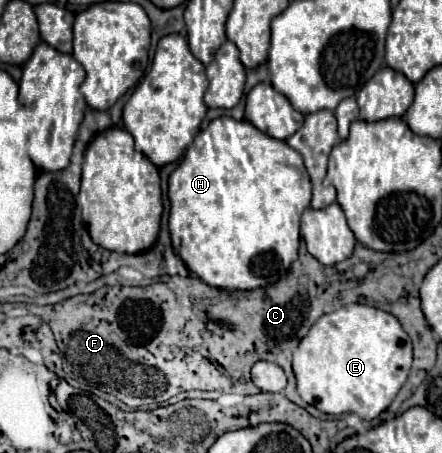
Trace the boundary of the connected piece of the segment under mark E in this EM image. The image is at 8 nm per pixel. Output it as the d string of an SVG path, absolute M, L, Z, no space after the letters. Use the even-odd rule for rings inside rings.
M348 304L322 316L294 352L298 394L324 414L358 414L364 420L378 418L408 378L412 366L412 342L400 322L378 308Z

